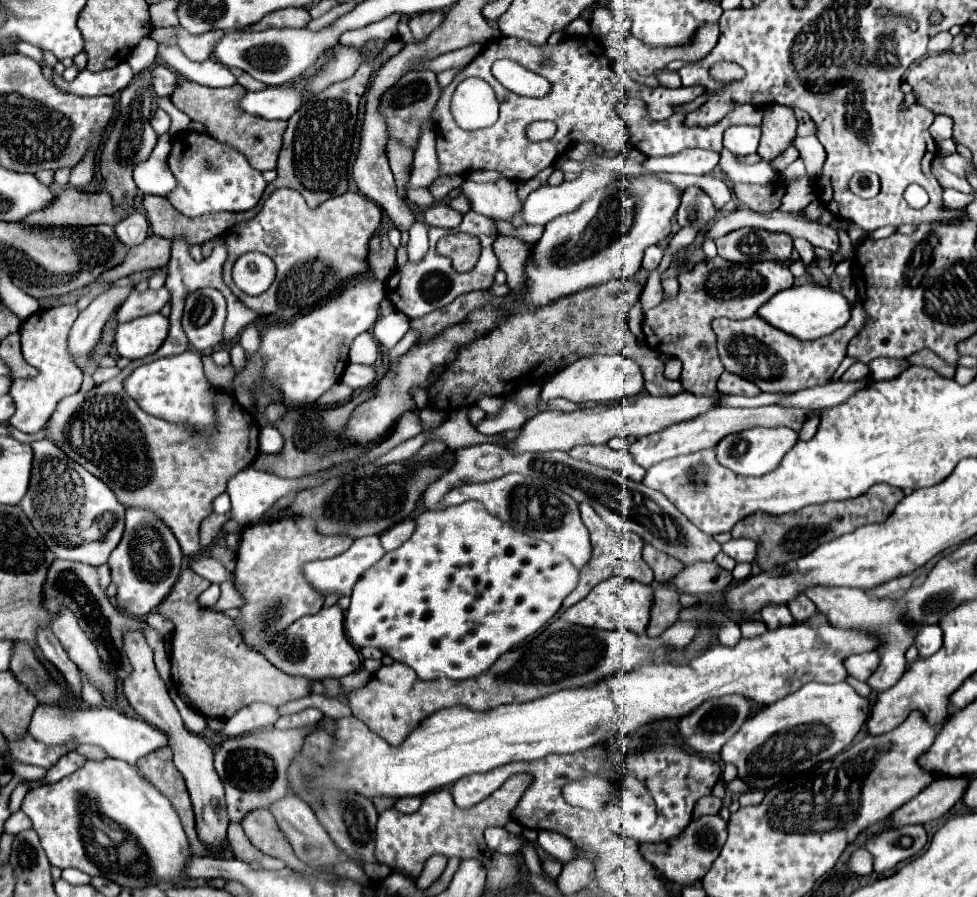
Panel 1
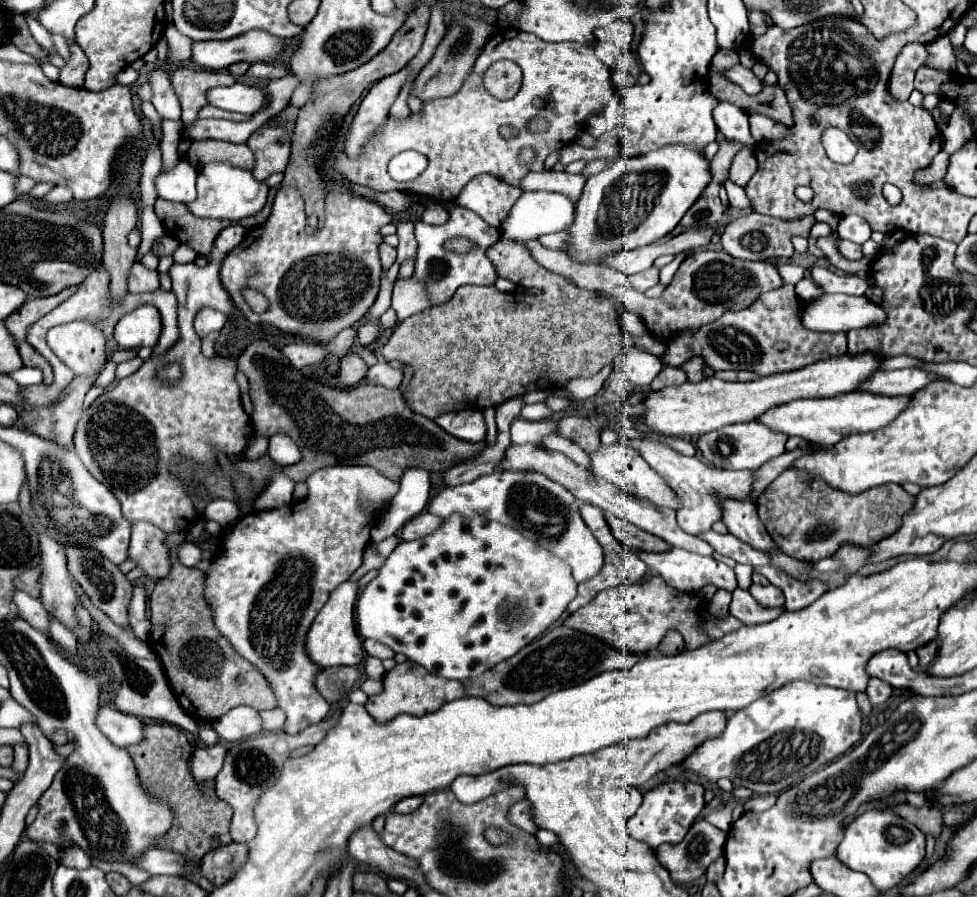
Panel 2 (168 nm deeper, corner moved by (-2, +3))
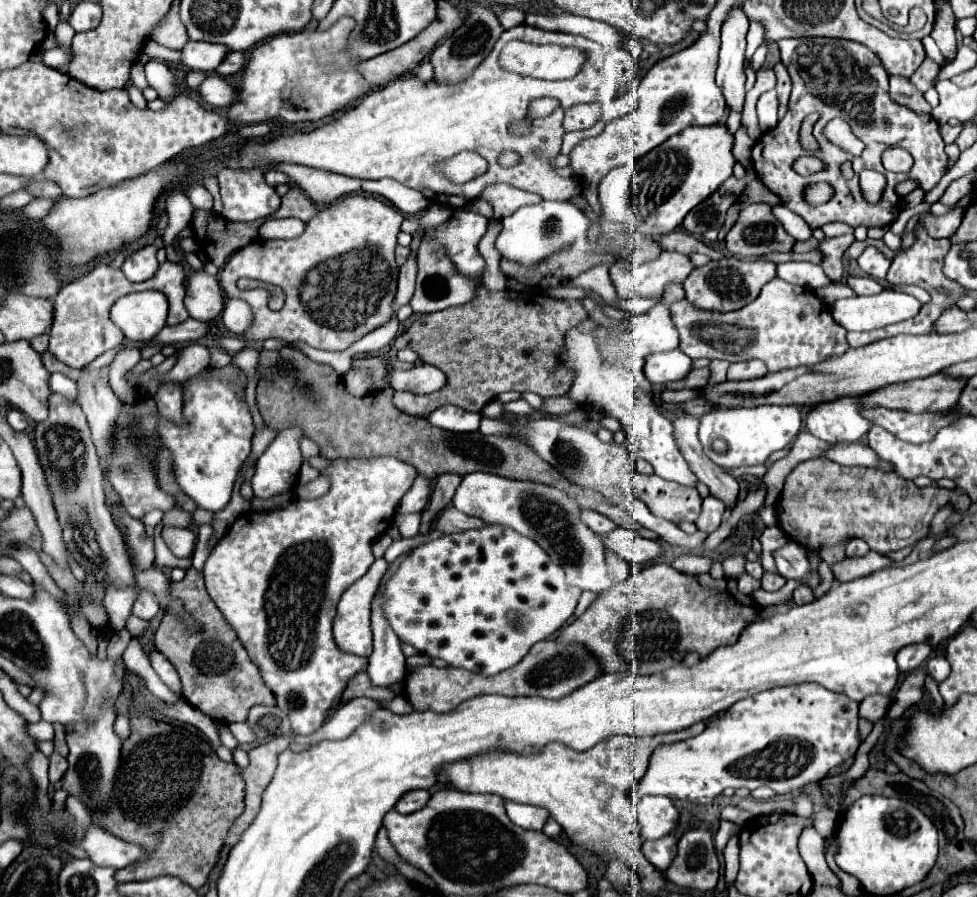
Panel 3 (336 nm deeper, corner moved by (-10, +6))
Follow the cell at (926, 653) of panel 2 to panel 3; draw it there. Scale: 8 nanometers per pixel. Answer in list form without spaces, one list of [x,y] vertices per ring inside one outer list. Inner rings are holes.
[[[935,654],[935,656],[931,656],[926,662],[927,672],[937,684],[941,684],[949,674],[951,674],[951,666],[949,666],[949,662],[947,662],[947,658],[945,656],[941,656],[941,654]]]

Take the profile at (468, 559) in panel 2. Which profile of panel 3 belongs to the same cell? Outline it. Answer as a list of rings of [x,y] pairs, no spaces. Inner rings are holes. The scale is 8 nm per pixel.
[[[487,526],[463,534],[447,534],[415,548],[387,582],[385,614],[395,634],[421,654],[441,658],[449,666],[493,676],[523,660],[533,644],[549,638],[571,616],[579,590],[567,584],[563,570],[531,538],[515,534],[509,526]]]

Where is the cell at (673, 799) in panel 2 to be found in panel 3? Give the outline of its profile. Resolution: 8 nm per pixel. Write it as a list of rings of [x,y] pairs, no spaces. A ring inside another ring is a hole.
[[[669,834],[667,838],[659,838],[655,842],[643,842],[641,844],[643,856],[659,870],[665,872],[673,858],[677,856],[677,836]]]

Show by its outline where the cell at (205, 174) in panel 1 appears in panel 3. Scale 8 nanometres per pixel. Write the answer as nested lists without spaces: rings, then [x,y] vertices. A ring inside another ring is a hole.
[[[223,168],[217,176],[223,200],[223,218],[231,222],[251,222],[271,216],[281,198],[271,188],[261,170],[229,170]]]

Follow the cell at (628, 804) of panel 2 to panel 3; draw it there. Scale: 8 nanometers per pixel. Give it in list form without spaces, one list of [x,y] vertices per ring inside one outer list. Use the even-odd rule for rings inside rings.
[[[647,796],[637,806],[637,818],[641,840],[657,840],[671,834],[677,828],[679,812],[669,798]]]

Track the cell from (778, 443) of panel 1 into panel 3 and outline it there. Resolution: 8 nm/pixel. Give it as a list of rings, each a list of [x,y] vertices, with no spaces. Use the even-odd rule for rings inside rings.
[[[753,406],[753,408],[719,408],[701,416],[699,440],[703,452],[721,468],[739,468],[765,464],[771,452],[783,450],[795,440],[801,428],[799,406]]]

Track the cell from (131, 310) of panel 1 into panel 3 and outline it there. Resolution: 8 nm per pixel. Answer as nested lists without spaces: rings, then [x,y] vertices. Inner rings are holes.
[[[155,244],[129,254],[121,266],[123,274],[131,282],[143,282],[143,280],[151,278],[157,268],[159,268],[159,262],[157,262],[157,246]]]

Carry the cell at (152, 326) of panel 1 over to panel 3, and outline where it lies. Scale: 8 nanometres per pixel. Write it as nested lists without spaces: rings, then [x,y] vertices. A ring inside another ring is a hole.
[[[159,290],[135,292],[119,298],[111,308],[111,320],[131,342],[149,342],[165,326],[167,296]]]

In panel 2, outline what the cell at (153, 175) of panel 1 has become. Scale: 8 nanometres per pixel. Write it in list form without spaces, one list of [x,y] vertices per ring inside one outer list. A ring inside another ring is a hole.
[[[181,159],[173,169],[161,171],[155,177],[157,195],[167,201],[189,203],[197,197],[195,177],[197,177],[197,169],[193,169],[193,165],[189,161]]]

